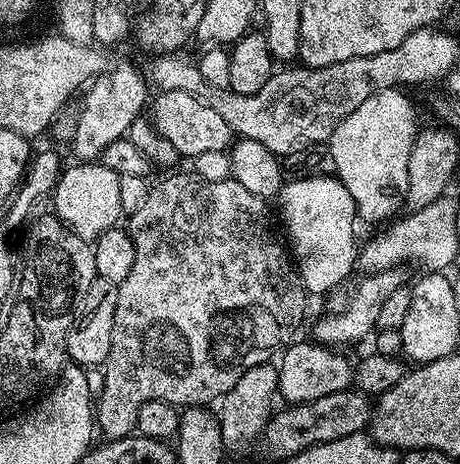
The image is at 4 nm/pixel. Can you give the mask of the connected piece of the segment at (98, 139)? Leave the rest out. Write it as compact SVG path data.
M127 63L108 66L102 75L96 75L86 88L87 96L83 99L83 108L79 111L79 120L75 123L75 136L71 147L75 150L74 158L79 161L95 161L102 156L105 145L124 138L135 119L144 114L143 106L148 106L149 83L144 72Z

